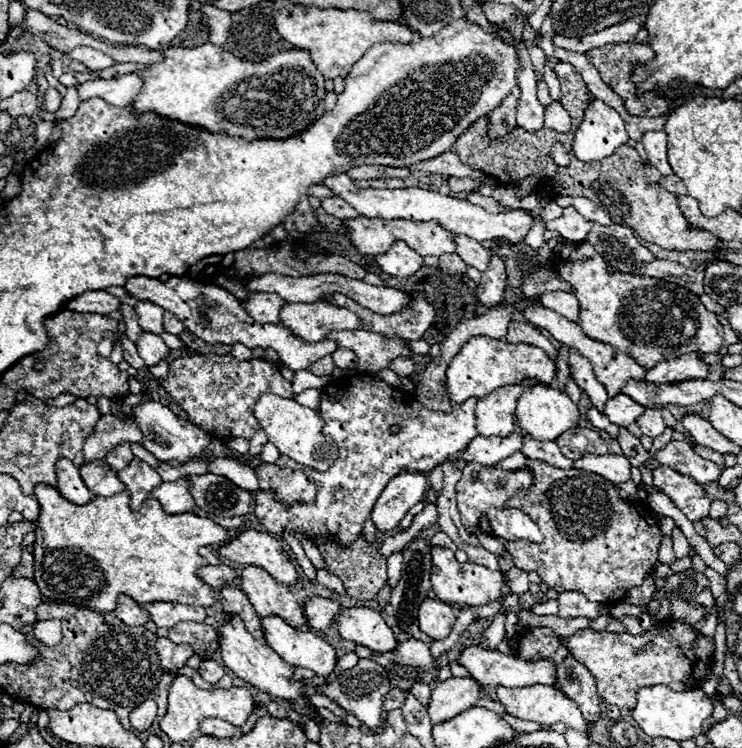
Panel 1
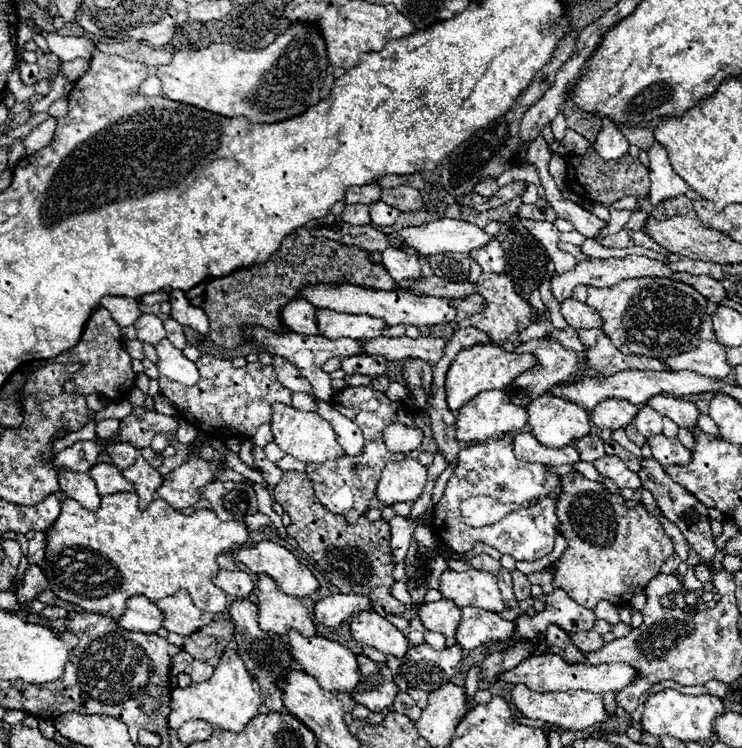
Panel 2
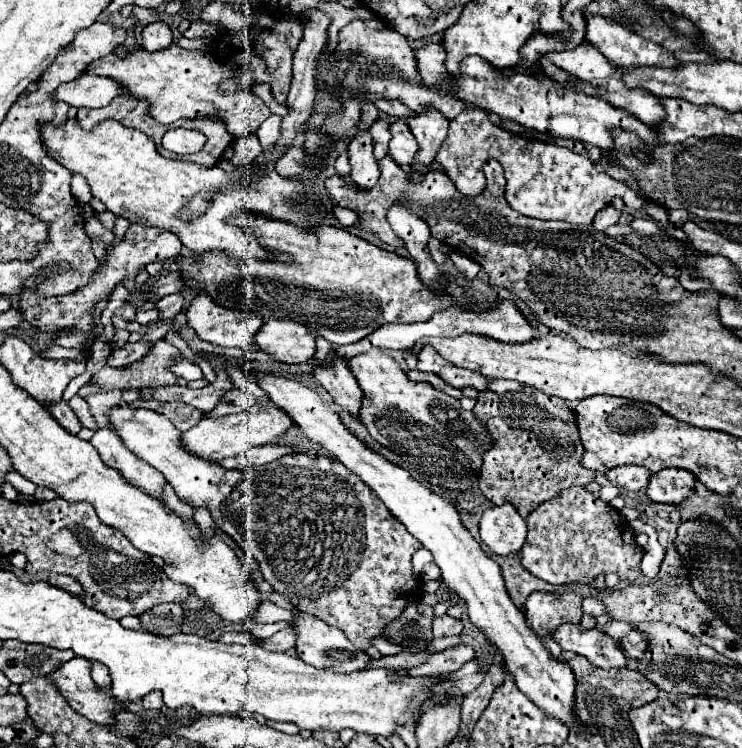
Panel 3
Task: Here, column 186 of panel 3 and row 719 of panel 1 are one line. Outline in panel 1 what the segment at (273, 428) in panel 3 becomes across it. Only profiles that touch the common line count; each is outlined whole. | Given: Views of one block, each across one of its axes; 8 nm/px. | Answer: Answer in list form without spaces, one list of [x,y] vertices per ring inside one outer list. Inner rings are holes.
[[[448,678],[432,688],[428,714],[432,724],[442,724],[460,712],[472,708],[478,700],[480,684],[474,678]]]

